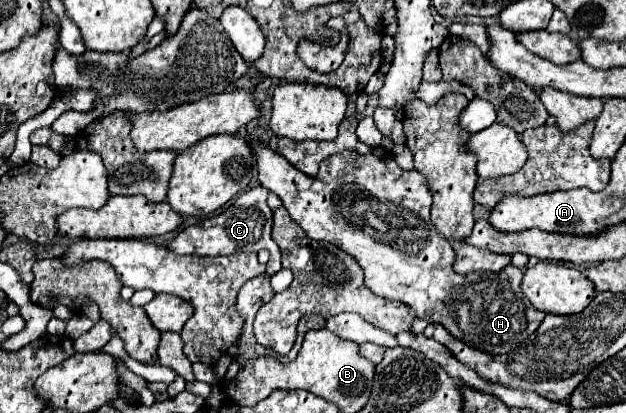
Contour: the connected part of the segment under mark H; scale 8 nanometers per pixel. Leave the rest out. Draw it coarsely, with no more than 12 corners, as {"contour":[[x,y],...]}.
{"contour":[[250,141],[310,239],[458,341],[506,355],[546,313],[524,271],[466,275],[424,175],[346,151],[314,179]]}

